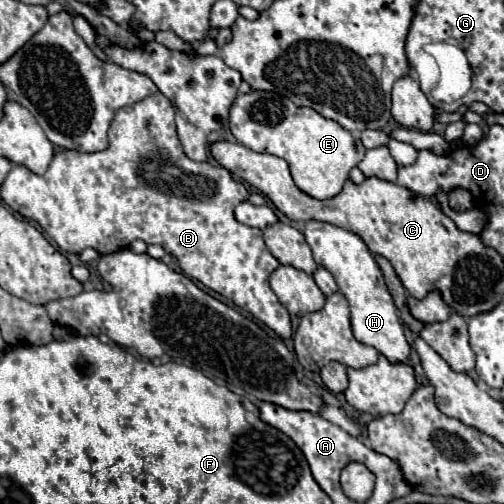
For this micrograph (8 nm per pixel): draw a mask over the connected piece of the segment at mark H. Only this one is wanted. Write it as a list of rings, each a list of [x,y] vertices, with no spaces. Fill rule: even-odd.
[[[309,220],[305,222],[305,240],[313,250],[313,258],[317,266],[323,266],[329,270],[339,286],[339,292],[347,298],[349,308],[351,308],[351,328],[355,338],[361,344],[373,346],[379,350],[389,362],[407,362],[409,360],[409,344],[403,334],[401,320],[397,316],[397,308],[393,304],[393,298],[385,286],[383,274],[369,252],[367,244],[353,232],[347,232],[339,226],[319,222],[319,220]]]

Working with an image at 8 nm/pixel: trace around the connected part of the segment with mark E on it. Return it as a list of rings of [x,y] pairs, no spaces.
[[[251,90],[249,94],[239,94],[231,108],[229,124],[239,144],[283,158],[291,168],[295,184],[317,200],[337,196],[349,178],[349,170],[365,156],[363,142],[353,138],[341,124],[323,118],[313,108],[299,108],[277,92]]]

